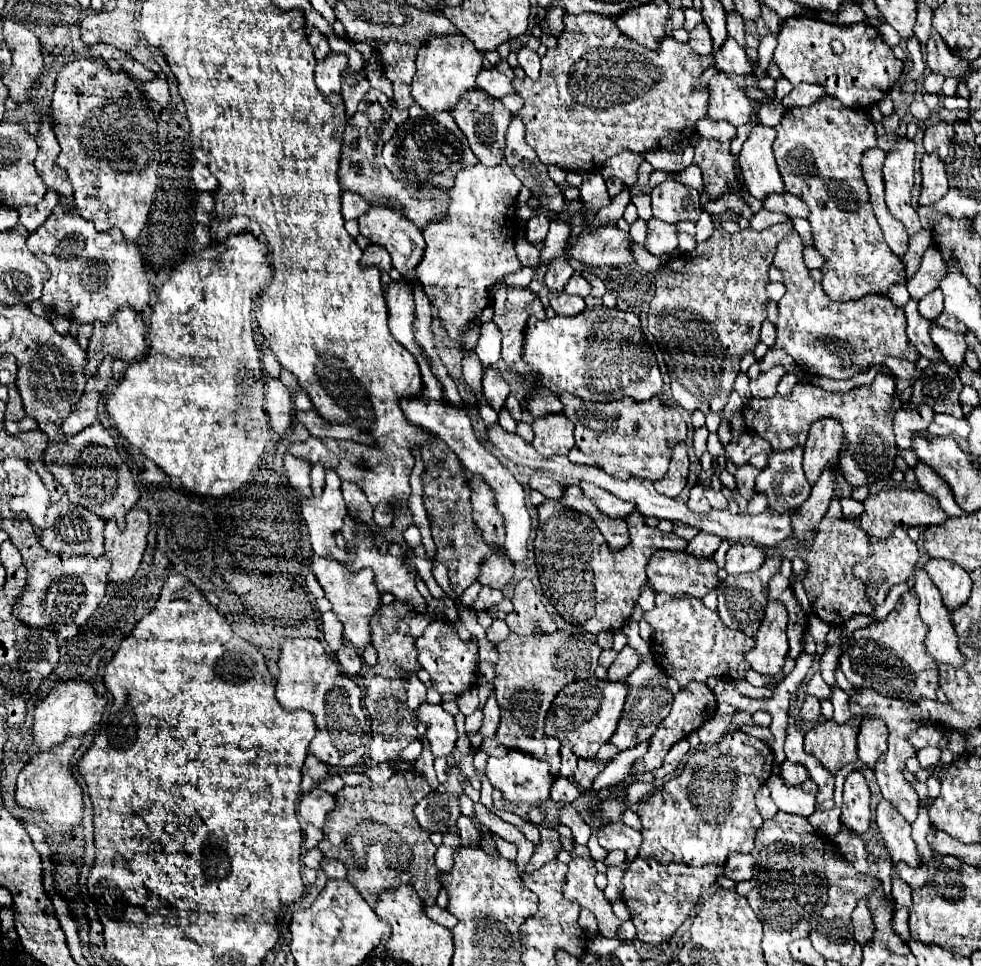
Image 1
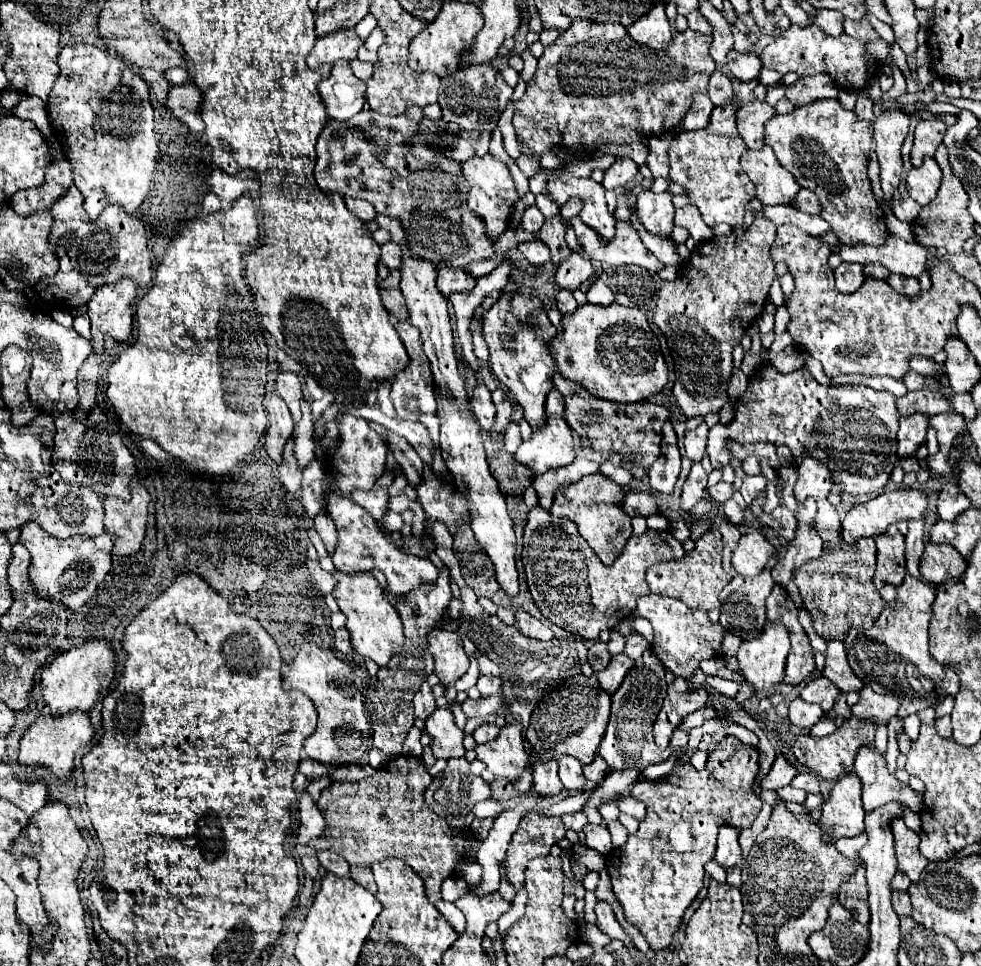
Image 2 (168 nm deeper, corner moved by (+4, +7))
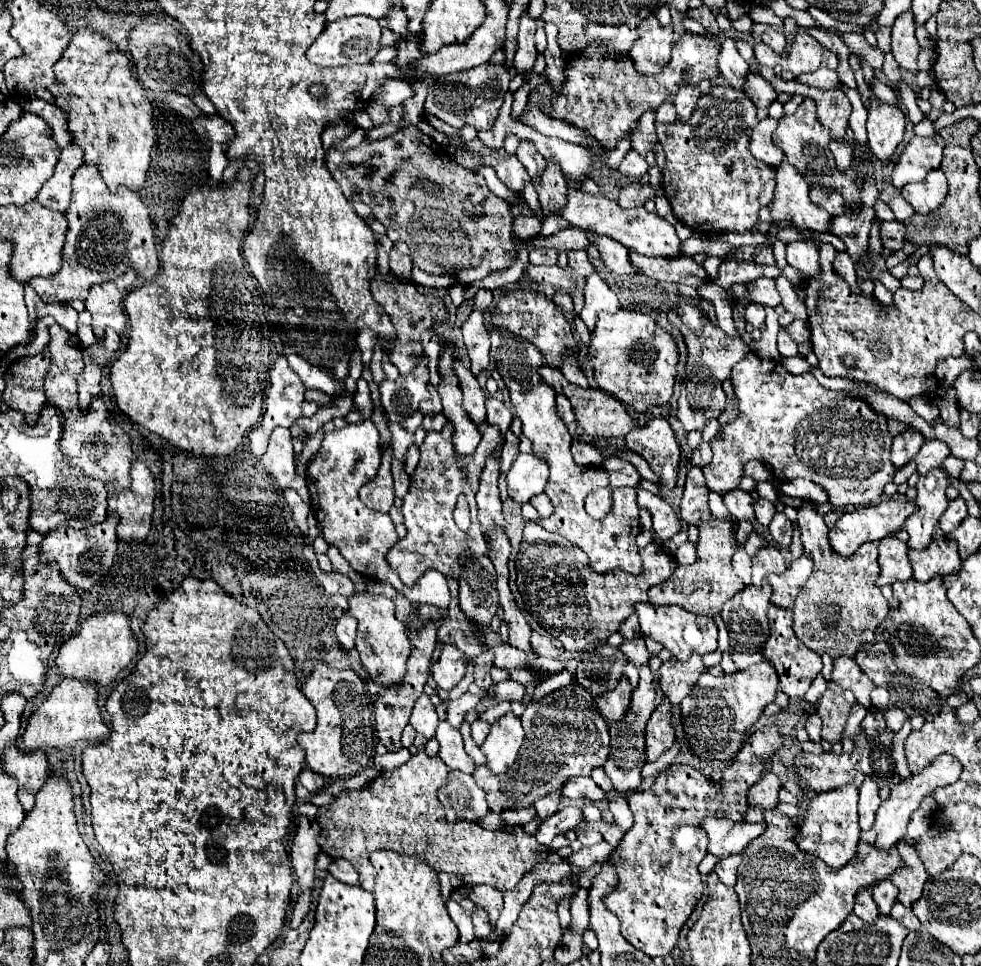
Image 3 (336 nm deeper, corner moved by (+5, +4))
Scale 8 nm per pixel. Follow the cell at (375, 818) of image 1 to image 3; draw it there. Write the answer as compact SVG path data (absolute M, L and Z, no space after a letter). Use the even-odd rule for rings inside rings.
M423 748L411 760L395 770L379 774L369 786L365 786L359 792L341 792L329 806L321 806L317 812L317 822L321 824L321 834L317 838L321 852L333 856L333 858L345 858L349 860L355 870L359 872L359 884L367 890L373 892L373 866L369 862L369 854L375 850L393 850L397 854L405 856L417 856L421 862L429 864L435 868L437 878L439 878L439 890L443 900L447 902L451 898L451 892L461 888L461 886L471 886L471 884L491 884L495 886L501 894L513 890L517 882L523 878L523 874L531 872L535 864L545 862L549 856L547 846L539 844L535 836L527 834L521 826L515 826L513 832L495 832L481 828L477 822L455 822L449 824L445 820L445 812L437 800L437 790L445 782L449 774L449 768L445 766L443 760L429 758Z

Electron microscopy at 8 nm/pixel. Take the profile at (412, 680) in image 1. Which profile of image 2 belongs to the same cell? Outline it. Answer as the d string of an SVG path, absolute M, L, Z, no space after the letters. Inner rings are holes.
M422 683L420 691L414 695L414 715L416 715L416 719L426 721L434 709L436 709L436 703L434 703L434 695L432 695L432 687L428 683Z

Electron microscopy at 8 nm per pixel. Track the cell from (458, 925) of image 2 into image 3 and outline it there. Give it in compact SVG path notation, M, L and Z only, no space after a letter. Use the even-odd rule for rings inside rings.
M455 900L447 902L447 912L449 912L451 920L455 922L455 926L459 930L459 942L471 942L475 938L473 924L471 924L471 914L465 908L461 908Z

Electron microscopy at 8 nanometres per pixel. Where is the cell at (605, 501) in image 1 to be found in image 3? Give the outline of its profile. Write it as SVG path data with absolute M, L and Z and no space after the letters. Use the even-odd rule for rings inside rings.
M638 490L637 504L639 504L639 508L651 512L651 516L653 516L653 530L663 542L671 540L681 530L681 522L677 518L677 514L659 496L655 496L651 492L645 492L645 490Z

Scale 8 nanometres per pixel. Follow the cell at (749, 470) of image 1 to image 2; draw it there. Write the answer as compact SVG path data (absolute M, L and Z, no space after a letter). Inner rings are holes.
M746 475L744 477L744 483L740 487L740 493L742 493L742 497L744 497L744 501L746 501L748 507L752 507L752 503L764 491L764 487L766 487L766 479L762 475L756 475L756 477Z

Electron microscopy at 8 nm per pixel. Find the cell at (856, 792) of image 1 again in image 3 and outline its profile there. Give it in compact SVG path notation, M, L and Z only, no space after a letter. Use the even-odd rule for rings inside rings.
M853 784L839 786L835 790L817 794L805 812L805 818L799 822L797 844L821 858L831 868L845 866L857 852L859 842L859 818L857 818L857 788Z

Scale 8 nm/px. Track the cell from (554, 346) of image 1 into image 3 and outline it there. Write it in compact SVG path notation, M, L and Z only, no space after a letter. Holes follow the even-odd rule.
M619 310L615 314L601 312L597 316L595 330L591 334L591 342L587 346L587 362L593 368L593 378L599 388L615 396L619 402L631 406L635 412L647 412L657 404L667 404L673 396L673 384L677 374L677 346L669 332L665 332L649 314L635 310Z

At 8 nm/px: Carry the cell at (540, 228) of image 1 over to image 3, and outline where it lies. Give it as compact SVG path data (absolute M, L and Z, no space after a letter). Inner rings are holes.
M521 214L513 222L513 232L523 240L535 238L539 234L539 228L541 228L541 218L537 218L535 214L527 214L527 216Z

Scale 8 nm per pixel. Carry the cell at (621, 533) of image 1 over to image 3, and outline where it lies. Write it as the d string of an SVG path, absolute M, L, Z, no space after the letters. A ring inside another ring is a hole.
M493 328L489 336L491 336L491 358L495 360L495 368L509 390L511 404L523 422L523 434L533 442L533 454L549 462L549 482L545 494L551 498L555 510L551 516L539 520L539 524L549 532L559 532L569 542L579 546L589 556L591 568L599 574L611 572L615 568L631 574L641 574L641 558L639 548L635 544L635 536L641 532L635 488L618 488L618 493L612 495L611 512L601 520L593 520L585 512L583 504L587 494L593 492L595 488L608 487L609 478L603 472L603 468L579 466L573 462L569 452L571 436L555 410L555 390L539 376L539 368L545 364L543 356L539 354L539 350L535 350L535 346L531 346L531 342L521 342L513 350L507 350L507 336L503 336L499 328Z

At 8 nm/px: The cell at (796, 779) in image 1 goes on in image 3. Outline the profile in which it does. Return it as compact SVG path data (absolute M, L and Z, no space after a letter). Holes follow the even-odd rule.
M767 772L747 794L747 800L751 806L757 806L761 810L769 810L769 808L775 808L777 806L777 794L781 790L781 780L777 774L773 772Z

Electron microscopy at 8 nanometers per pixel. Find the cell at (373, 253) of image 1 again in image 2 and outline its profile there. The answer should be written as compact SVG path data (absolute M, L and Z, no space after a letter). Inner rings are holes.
M386 243L382 245L382 255L380 255L380 263L384 263L388 269L400 269L402 267L402 249L394 243Z

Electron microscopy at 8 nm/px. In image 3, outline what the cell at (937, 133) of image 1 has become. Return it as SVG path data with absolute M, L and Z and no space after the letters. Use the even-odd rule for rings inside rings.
M935 134L929 138L913 136L905 146L895 170L893 170L893 186L903 188L909 182L921 182L929 170L939 168L943 152L943 136Z

